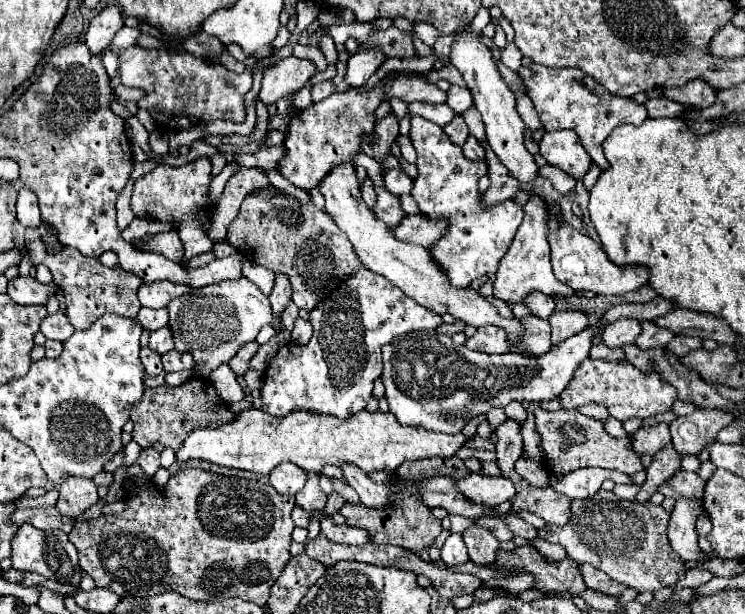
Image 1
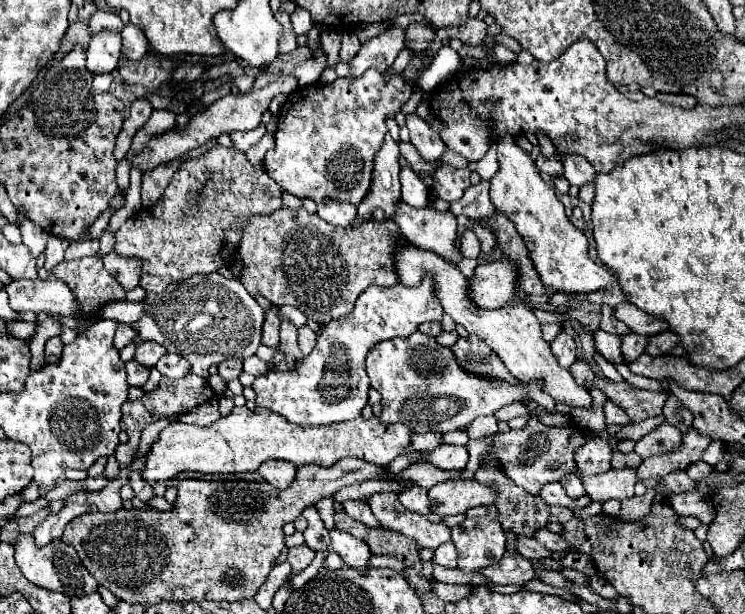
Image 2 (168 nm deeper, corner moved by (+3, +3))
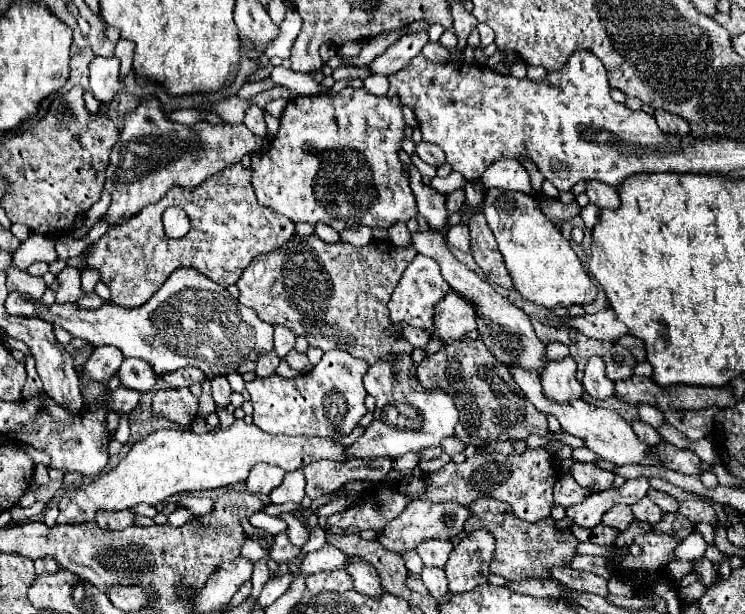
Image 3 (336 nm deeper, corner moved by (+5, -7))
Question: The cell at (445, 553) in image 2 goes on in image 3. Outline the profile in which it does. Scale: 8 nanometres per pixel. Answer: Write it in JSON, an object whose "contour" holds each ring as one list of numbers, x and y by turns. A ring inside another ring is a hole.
{"contour":[[424,566,422,574,420,574,424,586,430,590,430,594,434,598,440,598,448,592,448,578,446,578,446,572,442,568,436,568,436,566]]}

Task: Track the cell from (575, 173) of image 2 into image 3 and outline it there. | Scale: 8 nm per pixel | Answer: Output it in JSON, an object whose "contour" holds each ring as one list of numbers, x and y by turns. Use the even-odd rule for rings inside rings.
{"contour":[[586,180,586,194,588,194,590,202,596,204,598,208,612,208,614,210,620,204,616,188,608,188,608,184,604,184,600,180]]}

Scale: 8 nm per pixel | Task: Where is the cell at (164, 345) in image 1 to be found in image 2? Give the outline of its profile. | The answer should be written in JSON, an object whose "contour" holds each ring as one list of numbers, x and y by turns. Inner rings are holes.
{"contour":[[144,342,144,344,138,344,136,346,136,354,134,354,134,360,142,366,148,366,148,368,154,368,156,362,166,354,166,350,162,346,158,346,158,342]]}

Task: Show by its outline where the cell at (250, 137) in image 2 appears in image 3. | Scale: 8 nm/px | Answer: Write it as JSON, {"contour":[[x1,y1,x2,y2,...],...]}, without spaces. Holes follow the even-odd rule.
{"contour":[[252,104,252,106,246,110,242,122,246,124,246,128,248,128,252,134,256,134,256,136,260,136,260,138,264,138,264,136,267,135,266,122,264,122,264,112,262,112,256,104]]}

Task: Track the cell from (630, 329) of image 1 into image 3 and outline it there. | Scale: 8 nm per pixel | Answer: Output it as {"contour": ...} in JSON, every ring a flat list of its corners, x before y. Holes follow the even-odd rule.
{"contour":[[592,356,584,368,584,390,594,398,608,398,614,394,614,382,606,378,606,366,600,356]]}

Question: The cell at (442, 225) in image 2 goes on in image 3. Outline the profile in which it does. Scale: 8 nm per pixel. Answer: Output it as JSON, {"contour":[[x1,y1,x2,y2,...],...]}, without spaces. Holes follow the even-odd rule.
{"contour":[[452,214,446,222,444,228,440,230,426,230,426,232,414,232,412,234,412,248,416,248,418,254,430,256,438,262,444,280,450,284,452,290,460,292,464,298,468,298,470,302,474,302,474,306,478,308,478,334,482,338,482,342,488,346,490,352,494,352,494,356,504,362,504,364,520,364,526,370,538,370,542,372,544,364,548,362,546,352,544,352,544,344,536,338,534,328,530,324,530,318,516,308,512,302,508,302,506,298,502,298,488,282,482,282,474,272,470,272,446,246,446,234,448,230,460,222,458,214]]}

